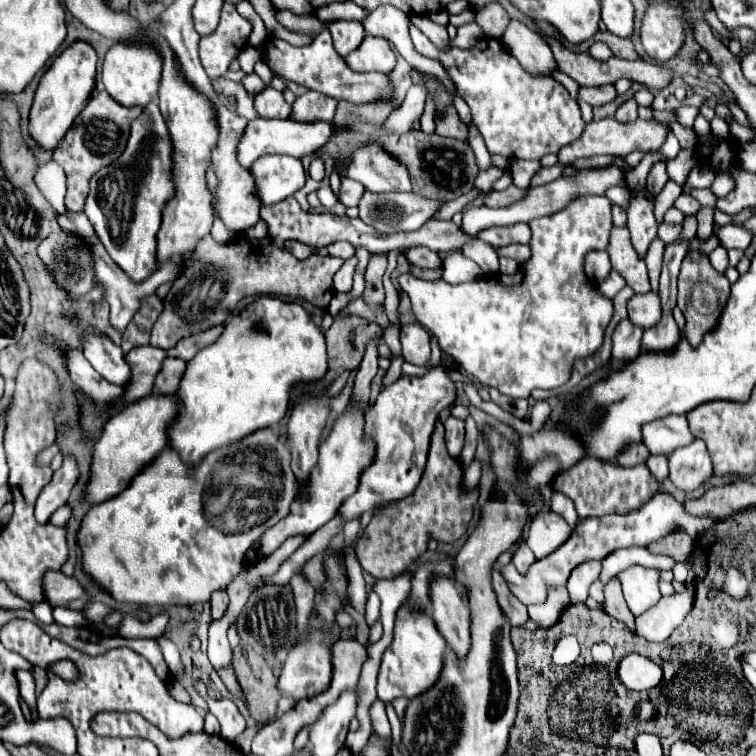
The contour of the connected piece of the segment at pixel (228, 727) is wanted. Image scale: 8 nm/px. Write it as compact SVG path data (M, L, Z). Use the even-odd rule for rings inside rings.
M196 680L194 686L208 704L209 710L216 716L220 723L220 737L228 742L234 742L235 738L246 729L246 721L236 704L226 698L212 699L207 695L207 688L204 688L202 680Z

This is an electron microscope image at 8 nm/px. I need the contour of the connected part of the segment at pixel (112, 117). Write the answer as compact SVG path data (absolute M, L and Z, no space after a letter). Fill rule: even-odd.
M108 92L92 94L86 108L80 112L80 116L74 120L72 128L66 132L66 136L60 140L58 148L54 150L54 160L64 168L68 178L68 194L66 194L66 208L70 214L82 212L84 202L88 198L90 190L90 178L102 168L114 164L120 154L126 148L128 136L130 136L130 124L134 118L138 118L142 108L126 108L120 106L116 100L110 98Z

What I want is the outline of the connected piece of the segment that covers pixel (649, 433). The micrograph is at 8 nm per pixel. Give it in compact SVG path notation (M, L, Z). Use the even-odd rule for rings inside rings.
M668 414L642 426L642 444L648 448L650 454L668 456L672 454L672 450L688 446L692 442L694 436L688 430L688 422L682 414Z

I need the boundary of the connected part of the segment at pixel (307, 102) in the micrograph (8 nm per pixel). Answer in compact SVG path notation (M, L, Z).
M308 90L304 96L296 98L292 106L292 118L298 122L312 122L312 120L332 120L338 102L326 94L316 90Z

